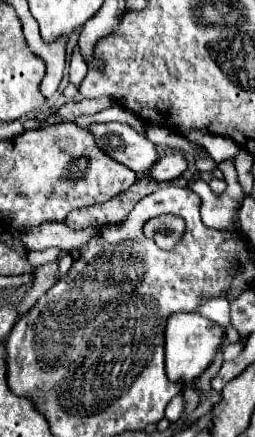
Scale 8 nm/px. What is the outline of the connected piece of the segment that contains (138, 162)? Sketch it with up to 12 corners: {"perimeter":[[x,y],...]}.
{"perimeter":[[89,124],[99,148],[145,174],[159,158],[155,144],[127,124]]}

